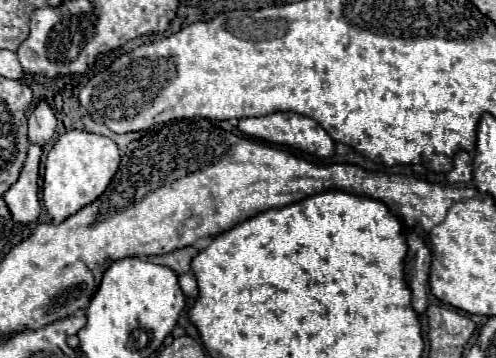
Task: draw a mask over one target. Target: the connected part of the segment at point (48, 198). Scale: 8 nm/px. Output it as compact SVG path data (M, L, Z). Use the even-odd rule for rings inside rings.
M68 130L64 132L58 142L52 146L46 158L46 172L44 172L44 188L42 200L50 214L50 218L58 224L64 222L68 216L78 212L82 206L94 202L110 184L112 176L116 174L120 164L118 146L114 140L84 132L84 130Z

